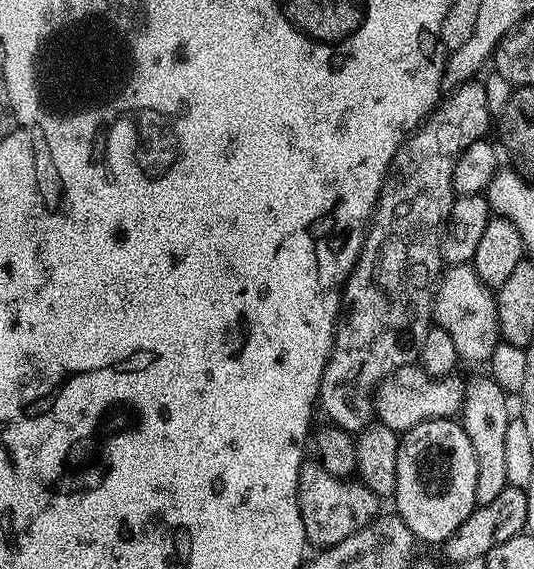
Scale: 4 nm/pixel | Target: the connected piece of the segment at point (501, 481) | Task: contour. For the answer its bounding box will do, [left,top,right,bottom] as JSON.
[459,378,511,506]

